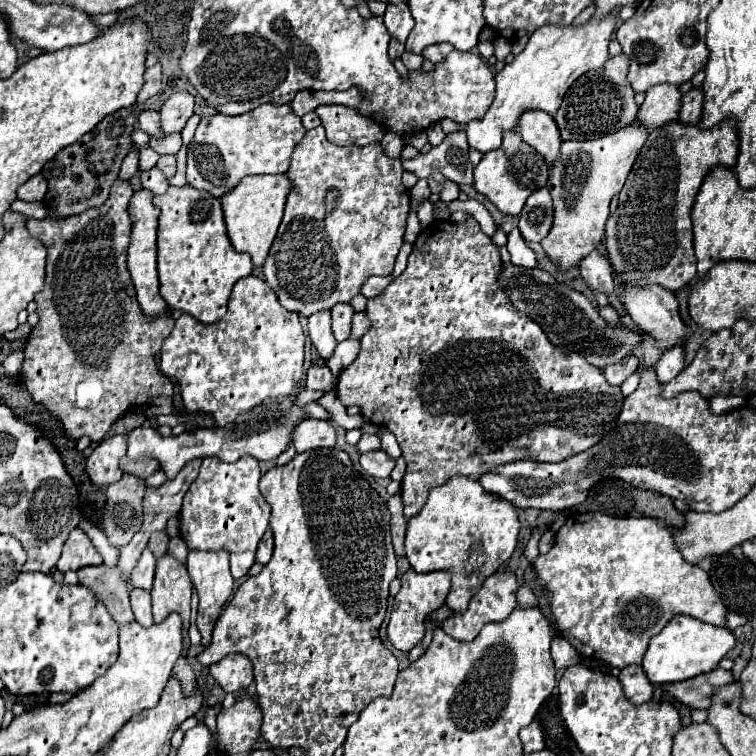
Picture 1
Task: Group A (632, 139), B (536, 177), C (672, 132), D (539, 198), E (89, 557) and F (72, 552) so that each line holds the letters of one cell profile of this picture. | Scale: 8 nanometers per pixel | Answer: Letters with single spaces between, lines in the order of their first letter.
A
B
C
D
E F

